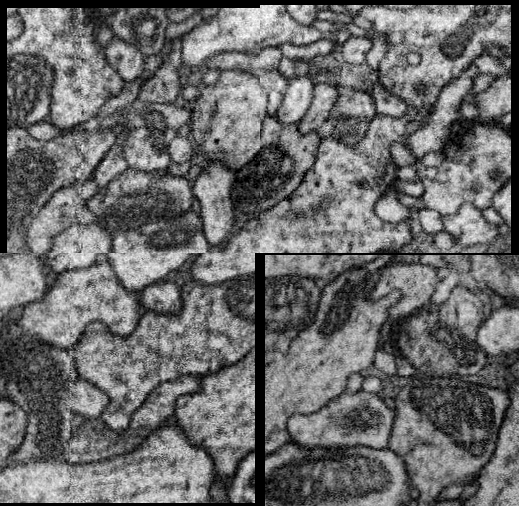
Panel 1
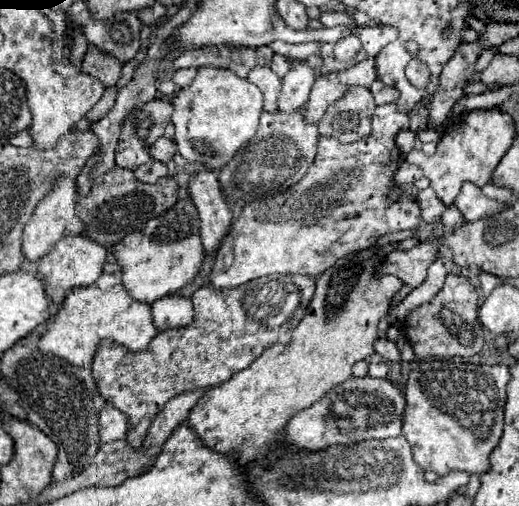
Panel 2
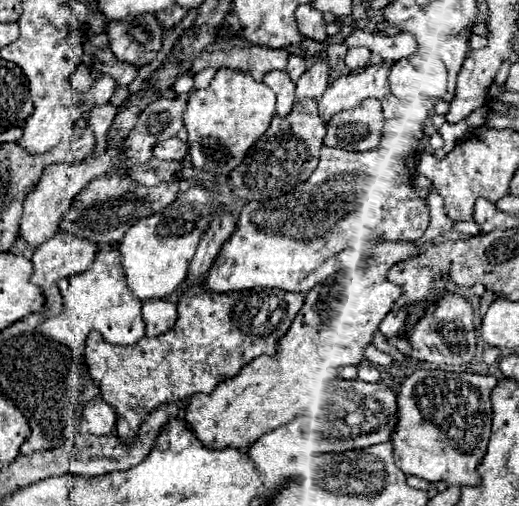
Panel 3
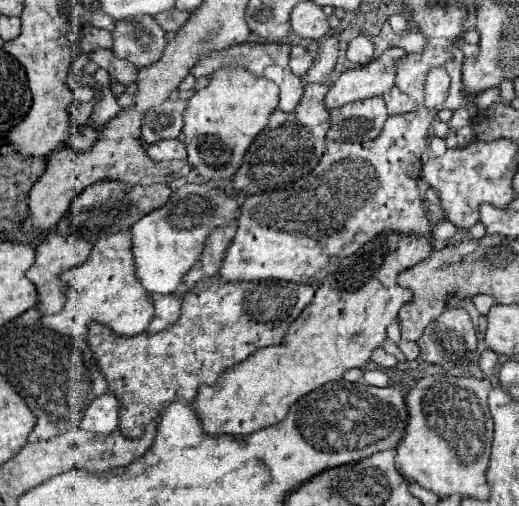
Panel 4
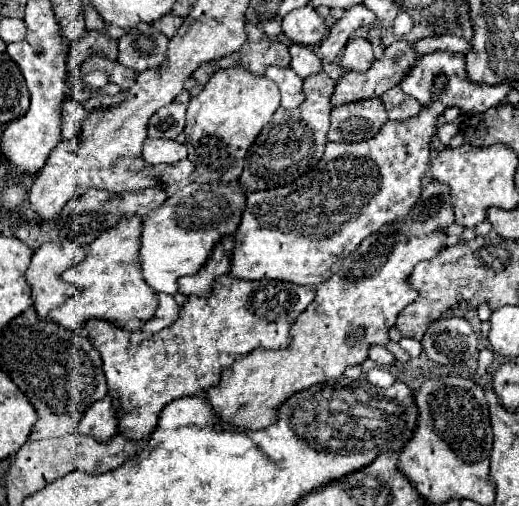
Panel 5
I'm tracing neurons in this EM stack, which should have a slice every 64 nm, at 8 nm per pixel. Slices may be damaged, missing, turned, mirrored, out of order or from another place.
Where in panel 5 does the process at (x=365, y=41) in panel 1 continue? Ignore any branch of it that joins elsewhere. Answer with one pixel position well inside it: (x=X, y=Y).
(x=359, y=57)

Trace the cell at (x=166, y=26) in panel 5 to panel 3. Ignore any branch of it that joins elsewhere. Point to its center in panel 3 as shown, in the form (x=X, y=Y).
(x=172, y=17)

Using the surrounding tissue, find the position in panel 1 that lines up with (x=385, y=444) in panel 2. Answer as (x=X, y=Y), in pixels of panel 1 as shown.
(x=374, y=457)

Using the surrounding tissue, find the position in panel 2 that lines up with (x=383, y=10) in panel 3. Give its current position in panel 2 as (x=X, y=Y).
(x=368, y=2)

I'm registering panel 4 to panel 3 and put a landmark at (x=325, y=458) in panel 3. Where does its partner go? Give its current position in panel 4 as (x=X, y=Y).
(x=325, y=465)

